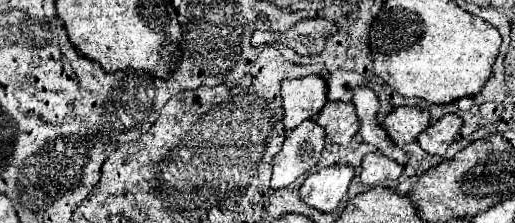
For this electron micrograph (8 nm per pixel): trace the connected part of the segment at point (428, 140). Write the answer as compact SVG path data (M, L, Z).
M446 114L440 120L434 120L426 132L418 136L420 146L432 156L444 156L446 148L456 140L462 128L462 118L458 114Z

